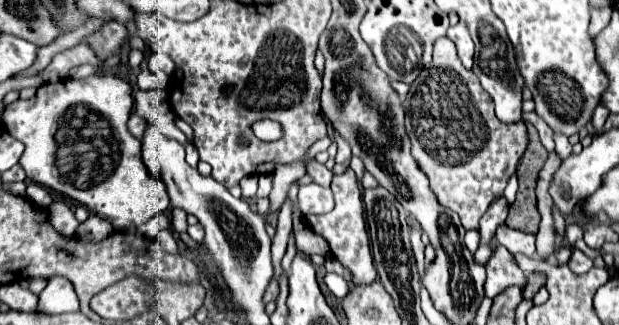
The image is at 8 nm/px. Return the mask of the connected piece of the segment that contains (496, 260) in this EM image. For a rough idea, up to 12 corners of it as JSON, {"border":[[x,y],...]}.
{"border":[[498,245],[486,265],[486,297],[526,287],[510,251]]}

